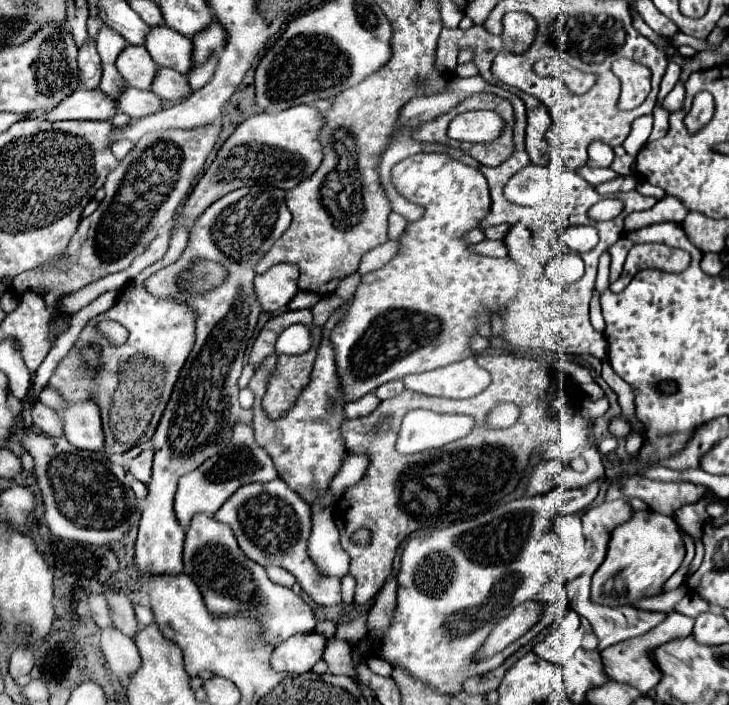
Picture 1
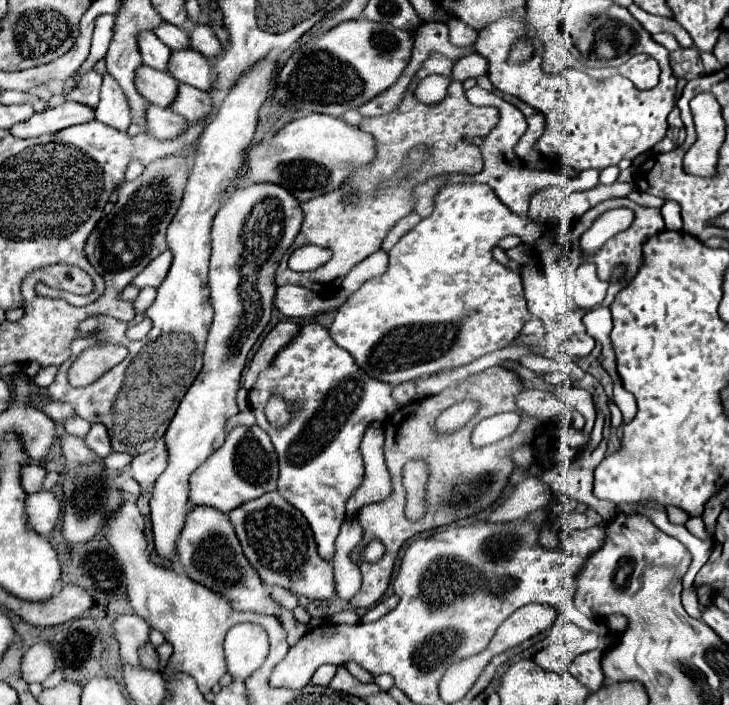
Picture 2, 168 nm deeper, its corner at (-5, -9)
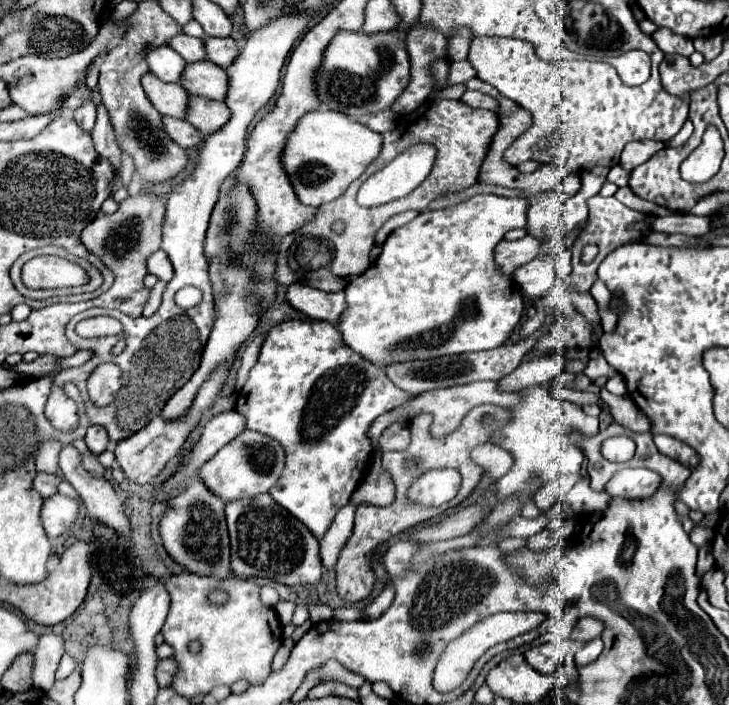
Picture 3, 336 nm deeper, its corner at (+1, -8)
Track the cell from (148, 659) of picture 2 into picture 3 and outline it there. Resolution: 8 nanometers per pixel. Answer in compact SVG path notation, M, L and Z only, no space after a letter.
M160 659L156 665L156 681L160 687L168 687L174 677L174 659Z

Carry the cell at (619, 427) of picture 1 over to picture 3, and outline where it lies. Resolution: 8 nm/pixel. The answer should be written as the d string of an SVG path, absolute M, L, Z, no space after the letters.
M619 373L608 379L605 388L614 395L623 396L626 392L626 383Z

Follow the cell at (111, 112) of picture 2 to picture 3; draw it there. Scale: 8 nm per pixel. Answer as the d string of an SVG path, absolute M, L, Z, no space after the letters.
M102 103L98 105L98 117L96 117L96 125L92 129L92 139L94 139L94 149L102 157L110 159L110 163L118 171L120 169L120 147L116 143L116 135L114 135L114 127L110 123L110 115Z

